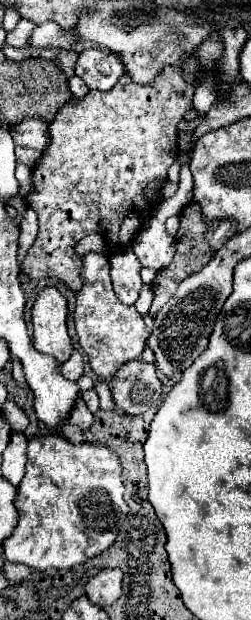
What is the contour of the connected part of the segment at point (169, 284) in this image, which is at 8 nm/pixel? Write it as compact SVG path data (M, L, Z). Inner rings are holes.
M189 203L189 205L181 211L179 217L181 217L181 225L179 225L179 231L177 231L177 253L175 253L171 265L165 267L165 269L161 269L161 271L157 273L153 285L151 285L151 287L153 287L153 293L155 293L155 299L153 299L153 305L151 305L151 311L149 311L151 317L155 317L155 313L173 297L173 293L177 291L179 283L181 283L185 277L189 277L191 273L201 271L203 265L209 263L211 257L215 255L215 249L209 245L209 239L211 239L215 227L213 227L209 221L203 221L199 205L197 205L197 203Z

